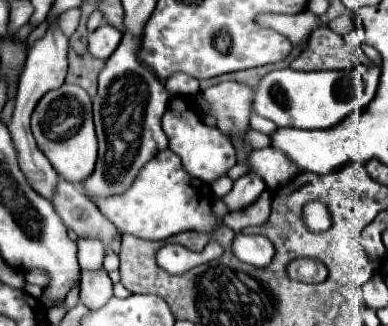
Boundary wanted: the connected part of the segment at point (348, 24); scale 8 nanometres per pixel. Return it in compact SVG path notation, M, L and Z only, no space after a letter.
M338 17L338 19L330 21L328 27L330 27L332 31L336 31L338 35L346 35L346 33L352 29L352 19L350 19L350 17Z

